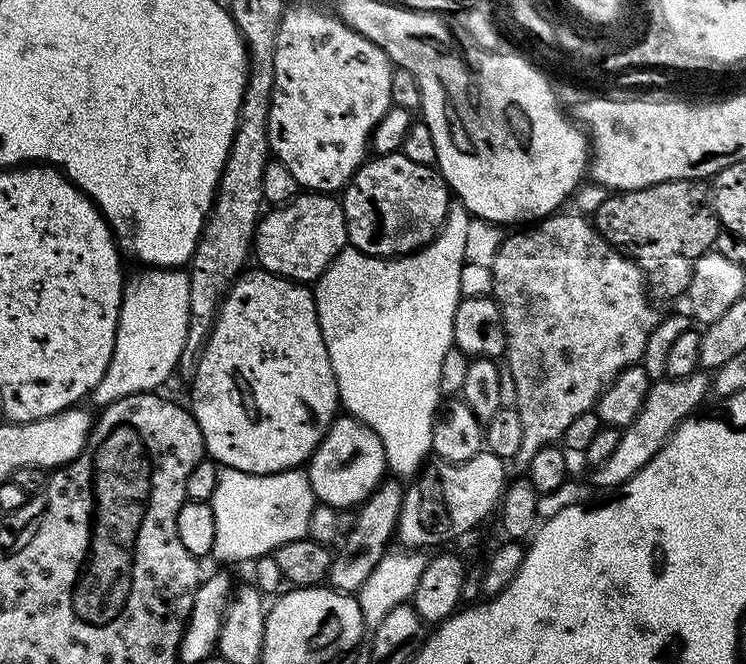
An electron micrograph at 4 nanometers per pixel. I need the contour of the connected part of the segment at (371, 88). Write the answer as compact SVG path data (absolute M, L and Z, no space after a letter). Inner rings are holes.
M296 4L284 13L274 50L268 147L271 155L298 178L301 189L336 194L352 181L352 175L369 159L372 131L392 107L390 74L394 65L384 51L374 46L374 42L358 34L339 16L328 12Z

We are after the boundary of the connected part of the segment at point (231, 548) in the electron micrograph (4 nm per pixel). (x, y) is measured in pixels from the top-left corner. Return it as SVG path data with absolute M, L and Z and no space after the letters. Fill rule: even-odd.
M233 468L219 473L210 501L214 510L215 538L211 557L220 562L249 562L271 555L277 547L307 537L311 514L316 505L312 483L303 469L276 472L273 475L250 475Z

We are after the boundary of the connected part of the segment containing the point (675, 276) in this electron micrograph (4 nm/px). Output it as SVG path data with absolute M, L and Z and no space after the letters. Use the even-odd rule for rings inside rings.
M667 180L633 192L610 194L594 215L597 230L644 271L653 297L683 297L694 266L715 245L722 225L712 209L710 188L703 180Z

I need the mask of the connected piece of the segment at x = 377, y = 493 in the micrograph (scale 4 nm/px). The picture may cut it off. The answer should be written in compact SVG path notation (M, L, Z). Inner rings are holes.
M385 478L377 484L367 500L359 505L355 513L357 514L356 521L353 522L352 529L348 533L347 531L343 533L342 543L344 542L344 545L337 550L336 557L333 558L332 565L328 568L327 583L337 592L349 594L359 592L366 580L370 578L370 574L374 573L374 568L382 561L384 554L389 551L388 543L396 536L405 491L405 485L399 479Z

